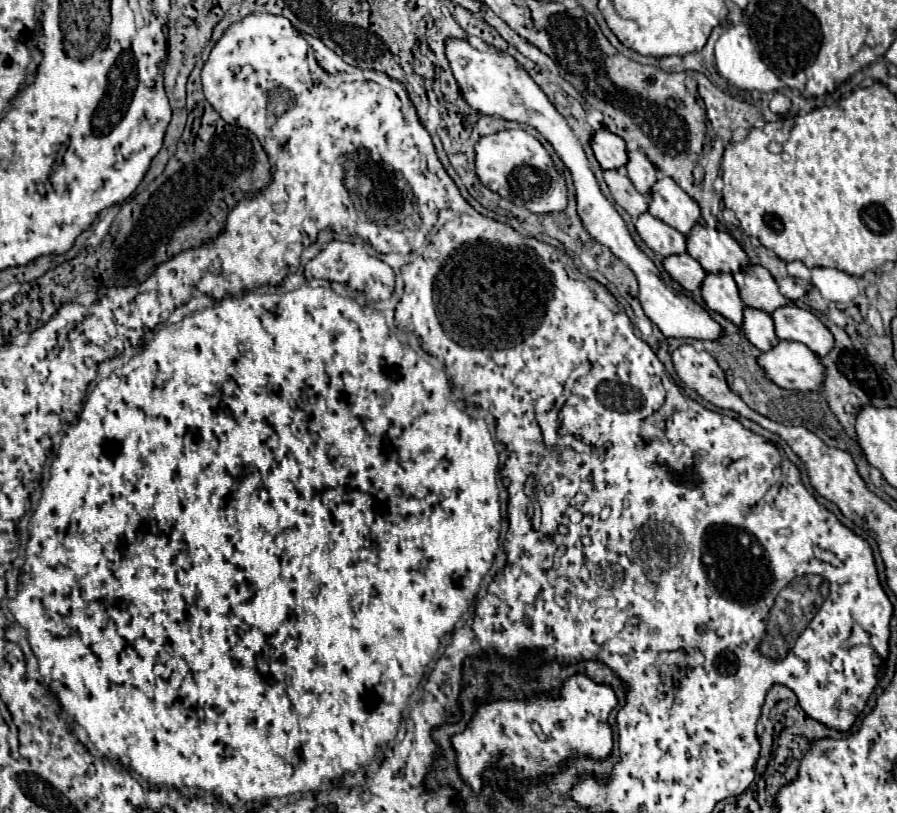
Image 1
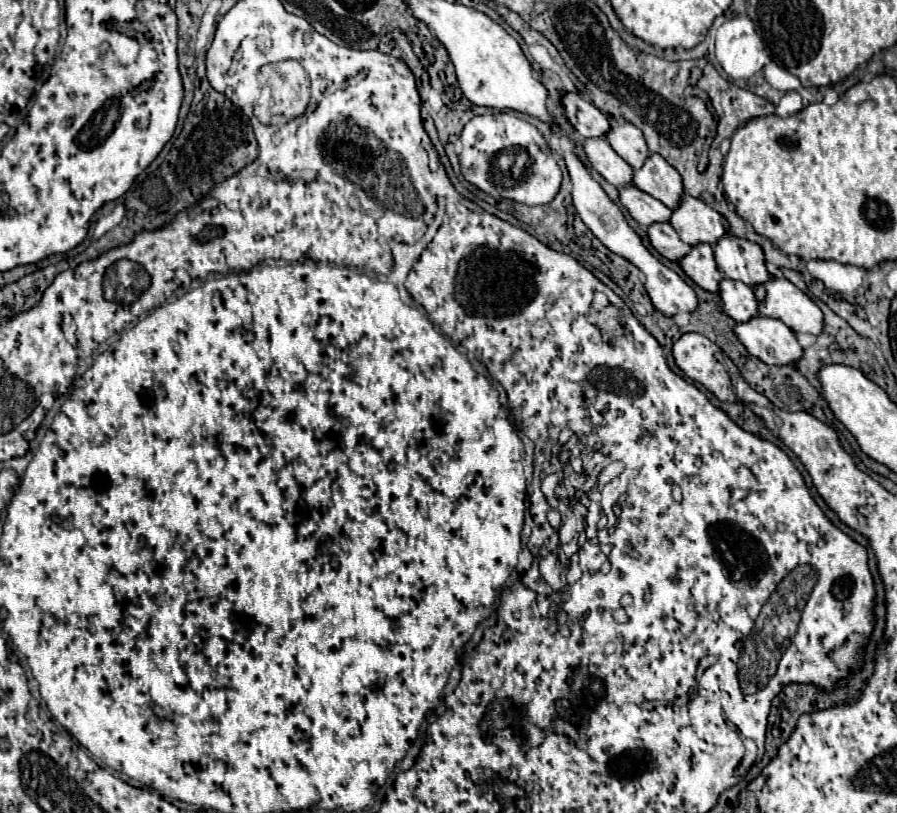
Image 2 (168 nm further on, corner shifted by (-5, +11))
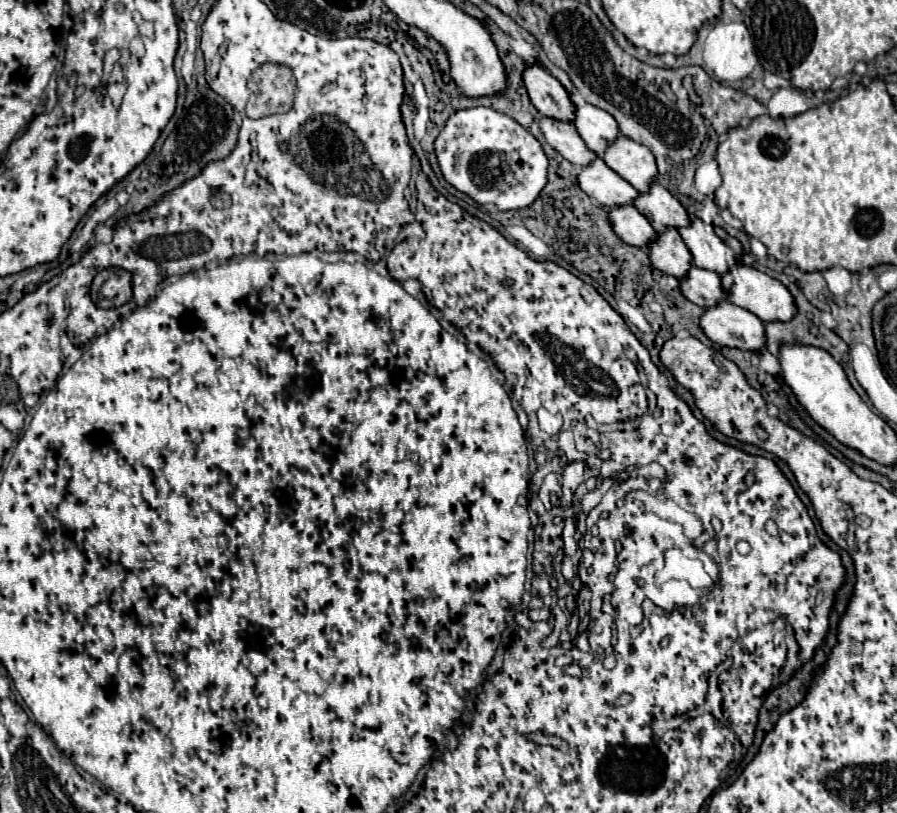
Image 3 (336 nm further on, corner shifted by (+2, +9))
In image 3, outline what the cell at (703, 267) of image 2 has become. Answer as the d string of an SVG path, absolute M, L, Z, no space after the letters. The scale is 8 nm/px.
M676 229L658 233L658 239L650 245L650 261L656 269L674 275L676 279L686 279L692 265L690 249L686 249L686 243L678 237Z

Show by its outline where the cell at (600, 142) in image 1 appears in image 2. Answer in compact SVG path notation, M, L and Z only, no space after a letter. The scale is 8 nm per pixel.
M565 91L561 95L561 103L565 109L567 121L583 137L601 137L605 133L605 127L609 127L609 117L603 115L595 105L591 105L579 93Z

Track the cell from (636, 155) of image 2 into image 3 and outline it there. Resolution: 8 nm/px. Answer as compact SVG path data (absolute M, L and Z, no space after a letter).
M582 101L576 105L574 127L598 157L606 153L606 149L610 147L610 141L616 141L620 137L618 123L610 113Z

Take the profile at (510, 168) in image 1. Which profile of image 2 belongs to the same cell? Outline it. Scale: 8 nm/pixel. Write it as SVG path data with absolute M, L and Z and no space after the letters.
M511 113L475 115L461 131L459 165L463 177L477 189L495 199L511 199L523 205L545 205L561 187L561 169L543 139L531 123Z

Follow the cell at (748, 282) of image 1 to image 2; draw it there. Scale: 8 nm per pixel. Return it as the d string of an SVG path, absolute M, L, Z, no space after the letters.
M725 233L713 245L713 253L723 277L743 281L751 287L771 277L765 269L765 255L757 243Z

